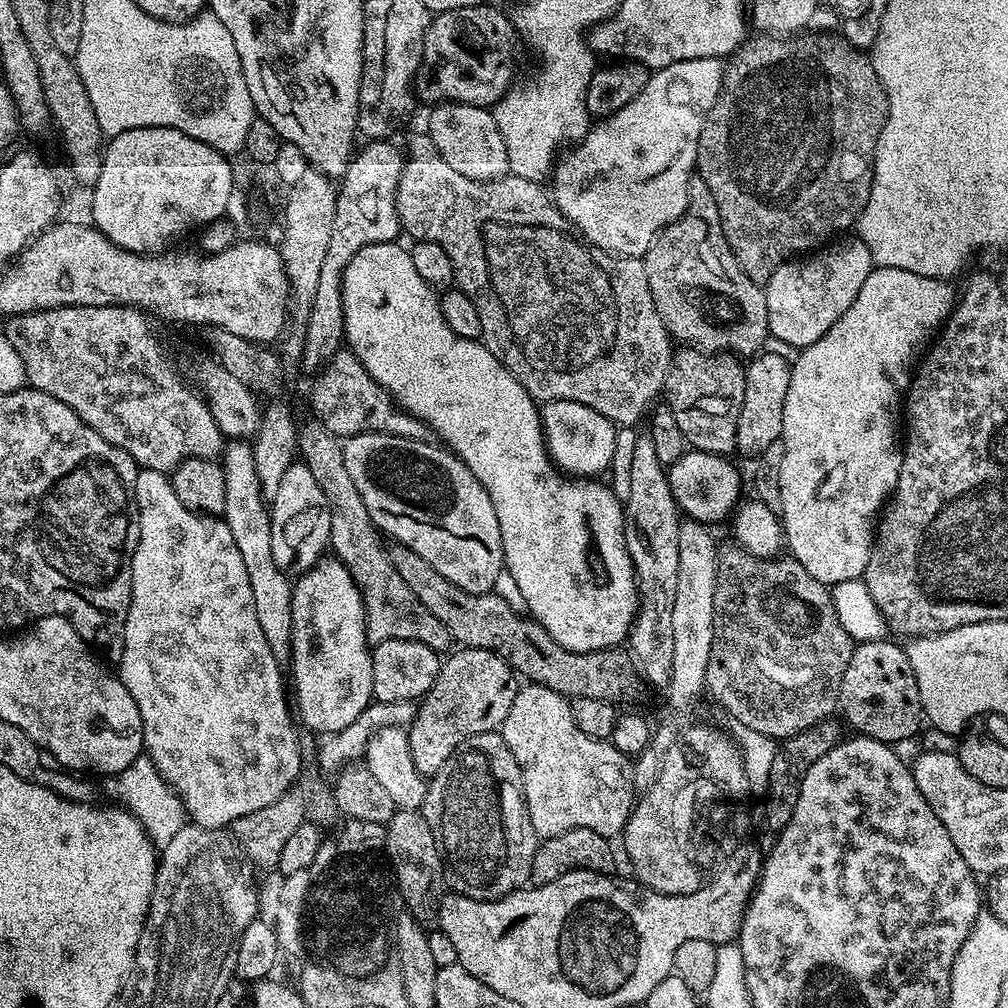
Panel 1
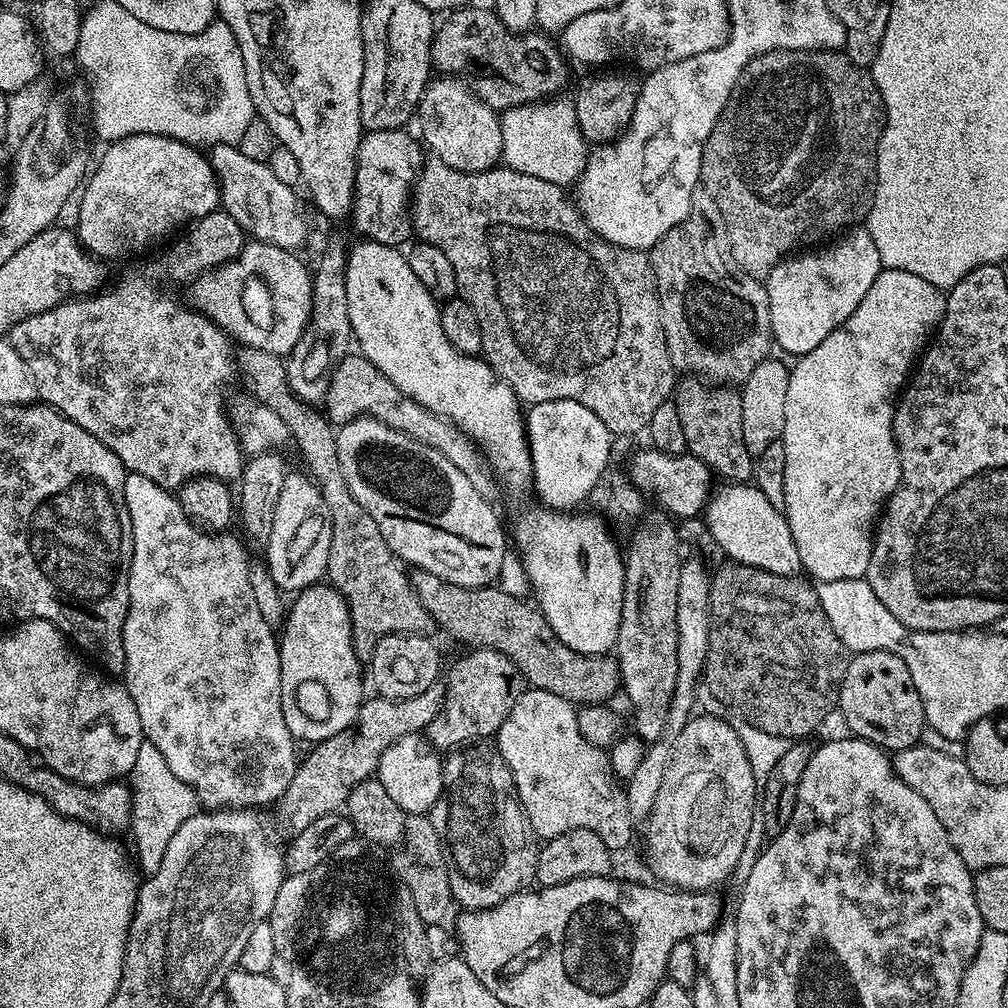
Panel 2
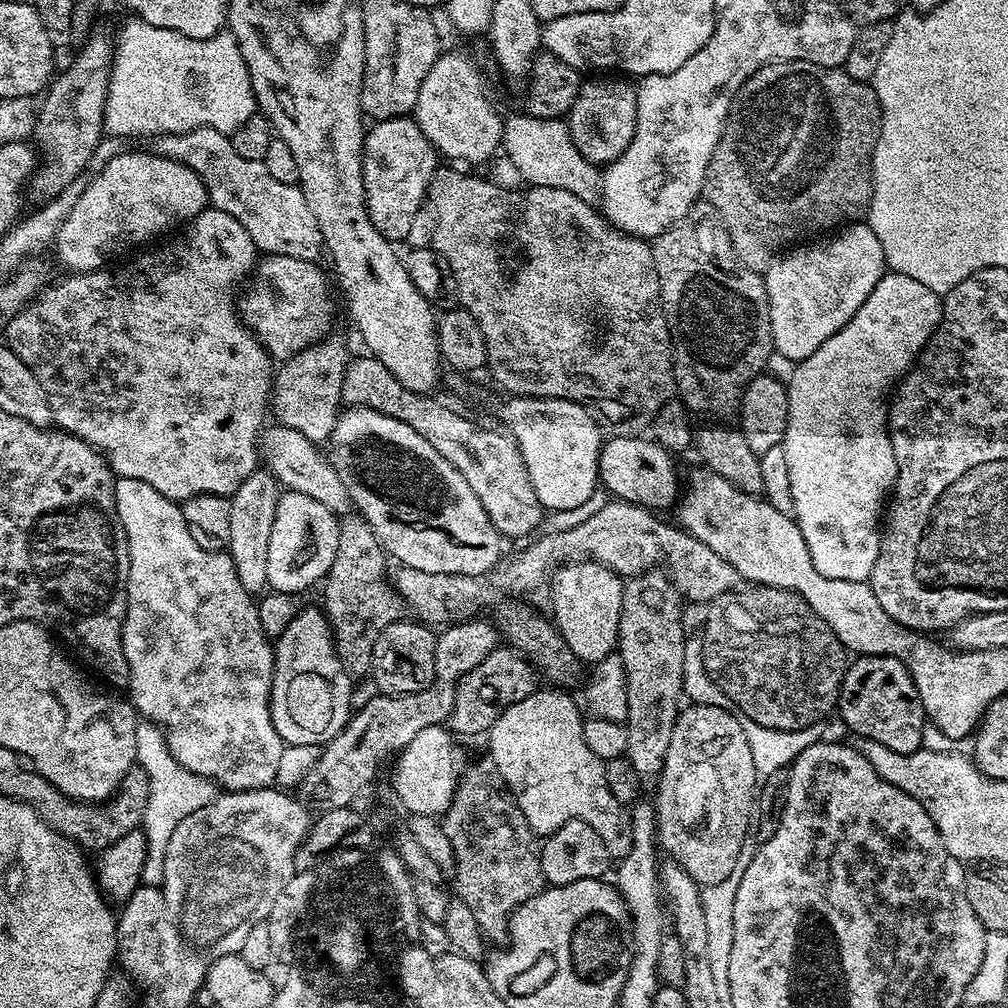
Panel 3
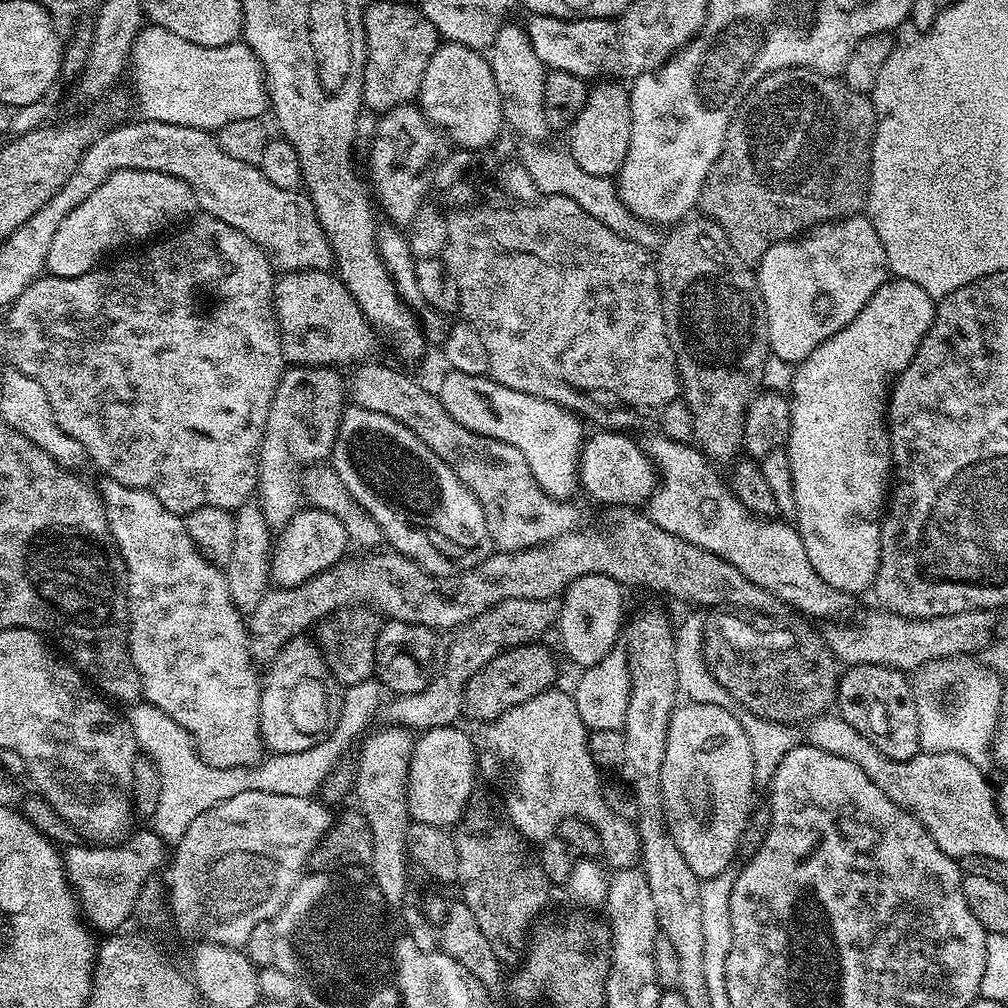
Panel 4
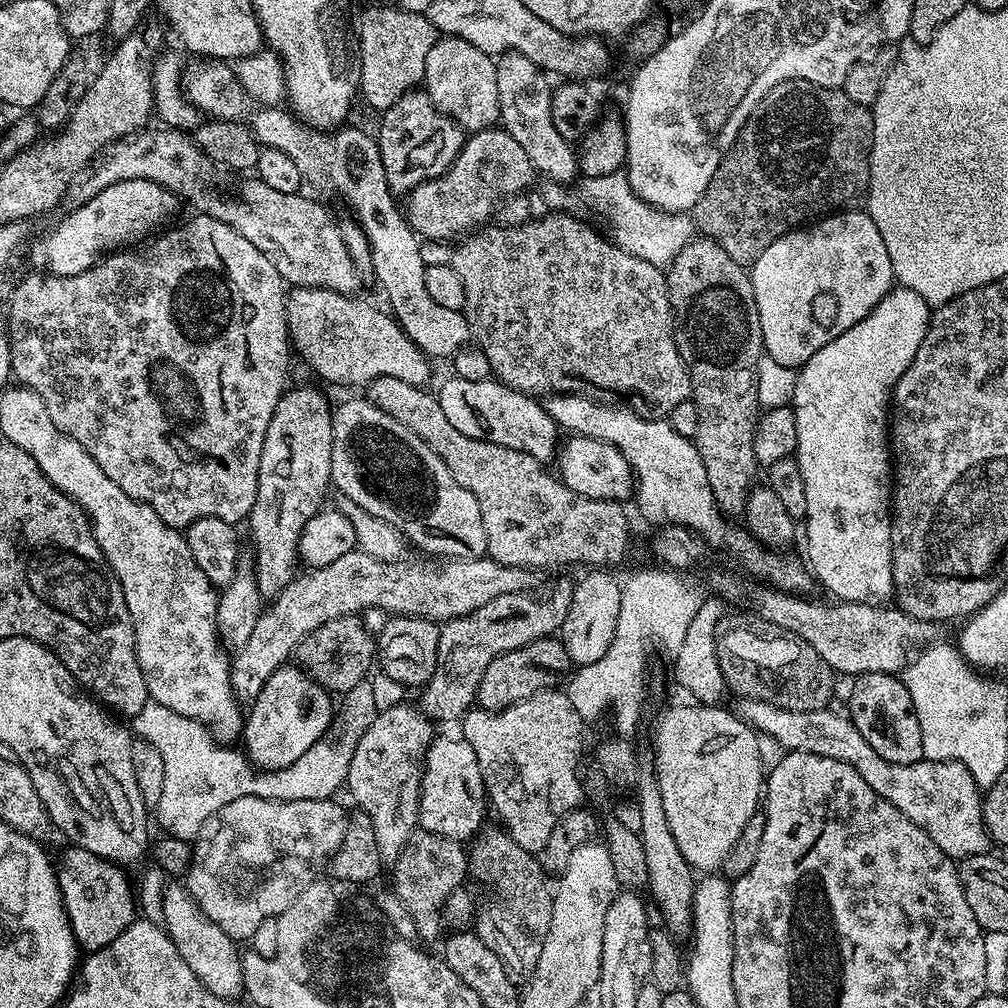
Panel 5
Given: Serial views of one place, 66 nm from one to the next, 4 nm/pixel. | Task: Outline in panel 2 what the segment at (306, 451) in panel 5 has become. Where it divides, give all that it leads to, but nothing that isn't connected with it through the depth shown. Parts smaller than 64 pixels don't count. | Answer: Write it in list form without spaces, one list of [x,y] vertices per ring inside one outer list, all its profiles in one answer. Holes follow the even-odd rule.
[[[332,244],[320,256],[316,268],[312,272],[312,313],[308,319],[308,328],[298,338],[294,350],[286,357],[288,370],[288,385],[293,394],[305,404],[319,405],[323,401],[328,387],[332,381],[334,370],[342,362],[344,356],[349,355],[354,344],[352,327],[350,326],[350,306],[346,302],[346,266],[348,265],[348,253],[345,245]]]

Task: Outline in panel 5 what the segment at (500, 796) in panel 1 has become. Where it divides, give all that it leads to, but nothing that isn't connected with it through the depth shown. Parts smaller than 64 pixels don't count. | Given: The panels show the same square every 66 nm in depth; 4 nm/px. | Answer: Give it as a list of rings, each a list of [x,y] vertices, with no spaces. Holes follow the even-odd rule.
[[[488,826],[477,832],[467,849],[471,879],[481,880],[492,891],[488,901],[475,913],[474,931],[501,959],[511,980],[526,982],[538,966],[542,942],[546,942],[550,930],[553,893],[550,884],[544,881],[546,873],[539,859],[522,850],[503,827],[495,827]]]

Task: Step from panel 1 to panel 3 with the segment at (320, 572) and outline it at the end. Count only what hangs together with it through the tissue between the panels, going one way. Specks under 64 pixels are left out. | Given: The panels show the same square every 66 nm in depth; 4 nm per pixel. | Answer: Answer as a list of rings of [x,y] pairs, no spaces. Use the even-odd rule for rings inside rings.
[[[301,607],[290,626],[274,640],[270,718],[285,745],[303,748],[323,746],[333,740],[354,711],[353,677],[344,671],[338,658],[327,615],[316,608]]]

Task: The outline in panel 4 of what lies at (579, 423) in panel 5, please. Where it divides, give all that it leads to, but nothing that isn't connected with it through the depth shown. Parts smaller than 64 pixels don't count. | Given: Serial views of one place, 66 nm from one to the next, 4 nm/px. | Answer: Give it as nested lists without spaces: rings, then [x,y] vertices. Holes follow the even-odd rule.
[[[655,434],[646,443],[646,451],[658,469],[658,483],[646,505],[646,514],[662,530],[718,554],[734,570],[739,570],[762,590],[770,590],[789,609],[797,608],[808,616],[840,618],[854,600],[853,593],[843,592],[830,582],[818,578],[818,570],[806,558],[806,546],[799,531],[780,518],[755,516],[733,494],[727,483],[720,481],[713,461],[692,444],[674,442]]]

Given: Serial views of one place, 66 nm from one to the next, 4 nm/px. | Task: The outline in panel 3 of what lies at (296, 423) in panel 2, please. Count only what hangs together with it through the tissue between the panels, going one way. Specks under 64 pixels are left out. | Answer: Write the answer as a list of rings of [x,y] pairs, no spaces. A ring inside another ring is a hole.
[[[344,514],[339,521],[338,554],[334,554],[334,566],[330,566],[322,584],[322,608],[332,625],[332,641],[336,644],[336,653],[344,671],[353,677],[364,678],[372,666],[372,651],[378,634],[382,634],[386,626],[405,619],[406,605],[390,579],[384,547],[364,517]]]

